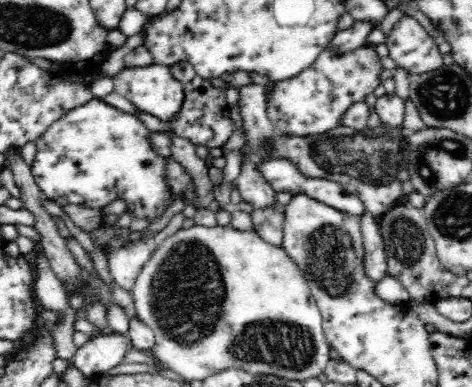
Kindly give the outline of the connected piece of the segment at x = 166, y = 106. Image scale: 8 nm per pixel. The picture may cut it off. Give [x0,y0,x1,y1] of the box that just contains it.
[114,63,184,121]

